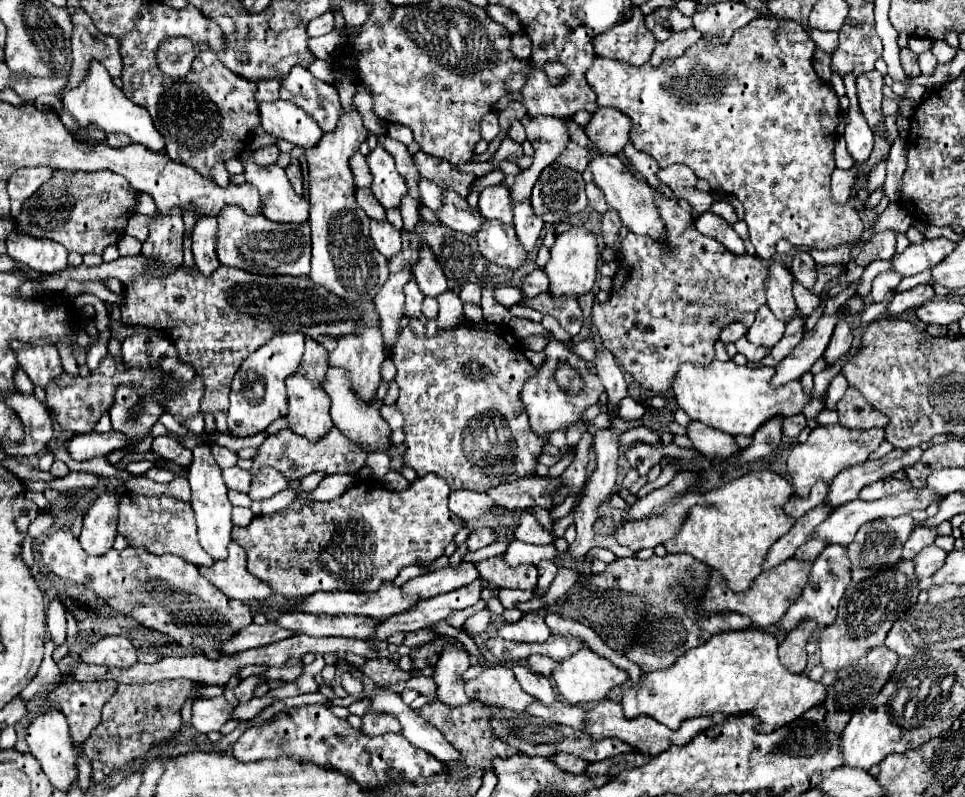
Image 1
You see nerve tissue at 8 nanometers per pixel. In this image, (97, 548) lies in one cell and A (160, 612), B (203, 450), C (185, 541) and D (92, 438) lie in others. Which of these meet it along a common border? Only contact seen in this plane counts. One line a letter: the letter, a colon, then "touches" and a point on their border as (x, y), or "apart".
A: touches (88, 553)
B: apart
C: touches (117, 514)
D: apart

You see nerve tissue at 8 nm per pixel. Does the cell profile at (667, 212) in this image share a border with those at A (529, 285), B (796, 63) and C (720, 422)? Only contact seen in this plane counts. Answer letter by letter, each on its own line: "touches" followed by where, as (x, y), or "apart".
A: apart
B: touches (761, 258)
C: touches (692, 364)

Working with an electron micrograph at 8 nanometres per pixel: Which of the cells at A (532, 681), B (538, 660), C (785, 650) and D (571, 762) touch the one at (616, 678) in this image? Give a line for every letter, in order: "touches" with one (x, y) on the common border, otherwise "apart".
A: touches (554, 686)
B: touches (554, 669)
C: apart
D: apart

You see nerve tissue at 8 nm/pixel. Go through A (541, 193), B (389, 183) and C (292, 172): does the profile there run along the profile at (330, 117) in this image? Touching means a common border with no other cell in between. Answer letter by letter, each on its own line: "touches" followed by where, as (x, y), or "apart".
A: apart
B: apart
C: apart

